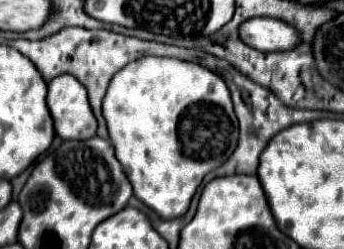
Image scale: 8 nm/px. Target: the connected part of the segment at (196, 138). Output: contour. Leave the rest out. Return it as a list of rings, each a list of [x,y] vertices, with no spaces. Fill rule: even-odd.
[[[144,56],[130,62],[112,78],[102,110],[110,140],[116,148],[116,158],[120,160],[134,194],[166,220],[184,216],[204,176],[228,160],[232,150],[236,150],[238,118],[232,108],[230,90],[218,74],[196,62],[160,56]]]

